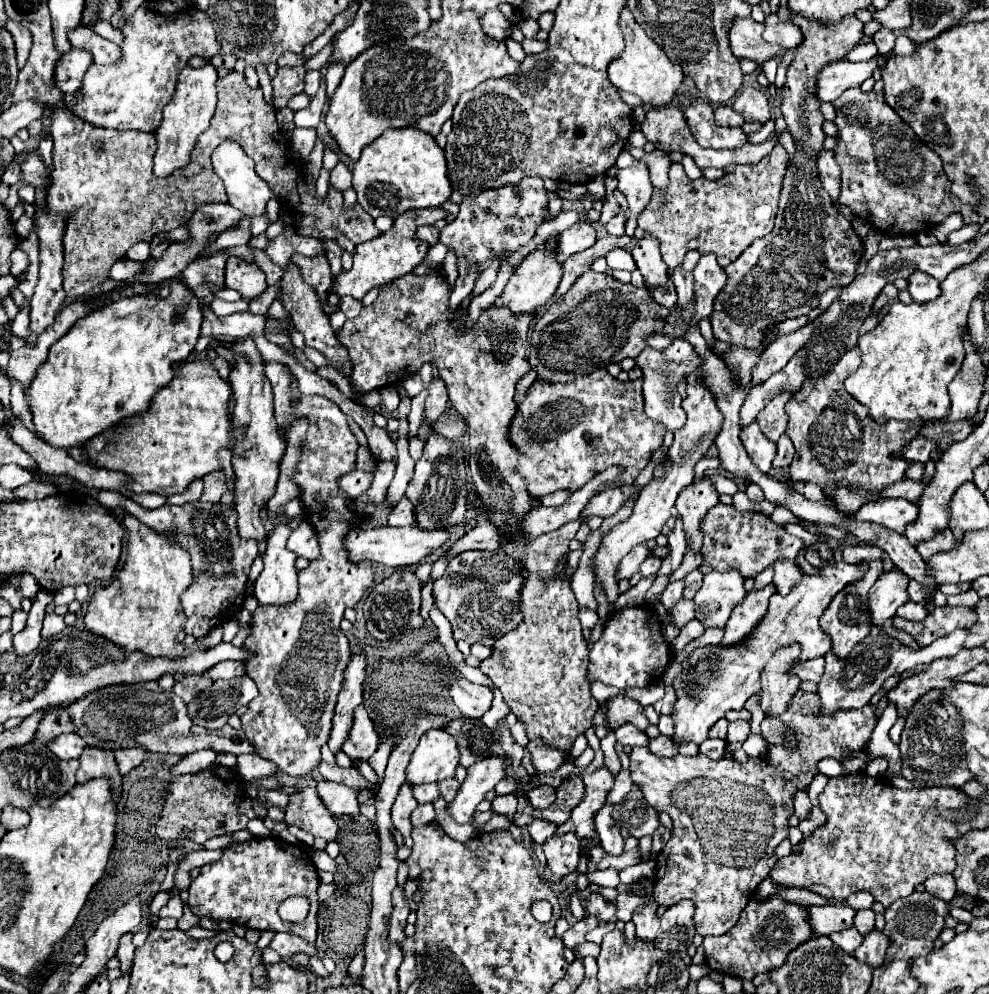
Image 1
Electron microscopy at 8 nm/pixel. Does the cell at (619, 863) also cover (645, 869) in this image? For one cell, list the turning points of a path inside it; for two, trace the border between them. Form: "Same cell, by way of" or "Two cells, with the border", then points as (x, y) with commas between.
Two cells, with the border (619, 873), (625, 870), (625, 868), (629, 868), (629, 866), (635, 866), (635, 864), (641, 864), (641, 862), (646, 861)

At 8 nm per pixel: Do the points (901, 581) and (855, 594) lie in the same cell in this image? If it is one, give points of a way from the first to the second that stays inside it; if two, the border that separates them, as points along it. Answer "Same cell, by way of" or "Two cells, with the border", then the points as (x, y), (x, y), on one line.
Two cells, with the border (873, 628), (872, 624), (870, 623), (870, 614), (867, 608), (868, 593), (870, 588), (882, 576), (883, 572)

